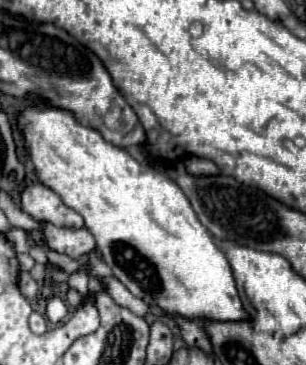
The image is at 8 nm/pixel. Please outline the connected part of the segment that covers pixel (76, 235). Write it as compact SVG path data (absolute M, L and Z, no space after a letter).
M45 223L43 235L45 235L47 245L53 251L65 253L71 259L79 259L81 255L89 255L95 247L95 239L85 227L81 227L81 229L61 229L61 227L55 227L51 223Z

